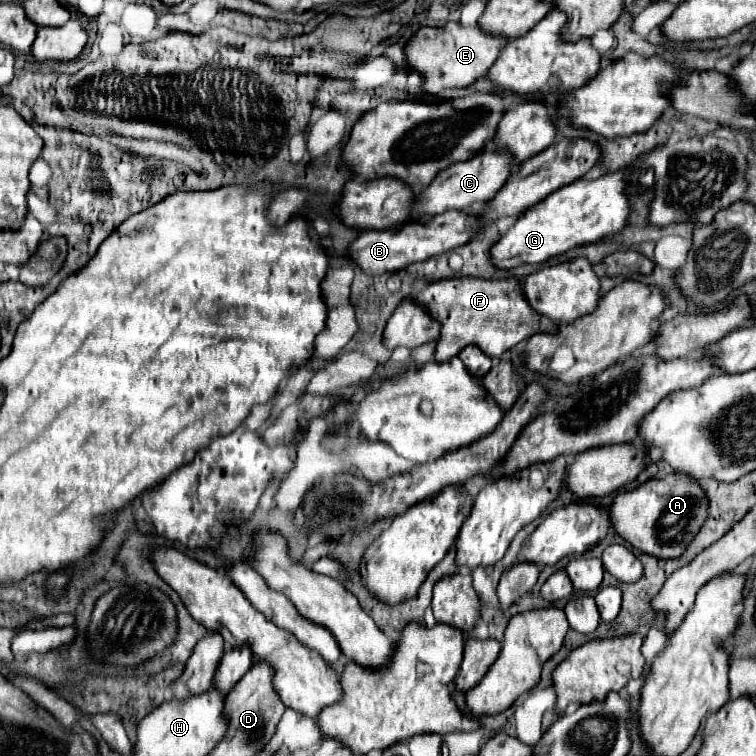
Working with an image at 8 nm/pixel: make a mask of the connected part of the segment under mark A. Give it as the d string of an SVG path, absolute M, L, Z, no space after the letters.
M670 473L662 481L650 479L634 491L618 493L608 507L614 533L638 551L660 559L680 557L688 541L692 541L692 537L700 531L706 513L708 501L704 501L704 491L700 485L696 481L688 481L688 477L676 477L676 473Z

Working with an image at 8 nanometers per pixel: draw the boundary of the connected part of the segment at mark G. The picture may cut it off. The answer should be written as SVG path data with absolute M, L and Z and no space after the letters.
M624 169L618 173L606 173L596 181L574 181L572 185L550 193L544 201L532 205L532 209L524 211L508 229L508 233L504 233L500 241L492 245L492 265L496 269L514 269L524 263L538 265L554 255L566 253L572 247L592 245L622 231L630 213L624 193L626 175L628 171Z

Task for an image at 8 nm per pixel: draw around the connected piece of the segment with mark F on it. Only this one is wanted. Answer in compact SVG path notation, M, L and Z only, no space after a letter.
M450 277L422 285L414 295L414 301L420 303L442 325L434 359L448 361L466 345L480 347L488 357L500 357L534 333L554 333L556 323L532 311L526 297L516 293L516 287L516 279L486 281L476 277Z

